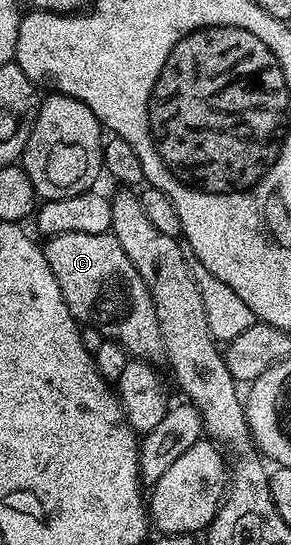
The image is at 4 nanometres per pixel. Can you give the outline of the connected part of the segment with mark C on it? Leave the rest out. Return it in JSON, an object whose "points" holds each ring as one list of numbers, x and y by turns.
{"points":[[60,233,49,236,45,242,41,248,48,261,48,269,52,269,52,277,56,277,56,285,60,285,60,293,64,293,64,301,72,317,81,326,98,329,106,341,118,343,127,353,139,359,150,361,155,358,153,355,163,354,160,321,156,321,156,305,152,301,152,293,148,293,144,277,140,277,136,265,128,261,128,253,124,253,114,234]]}

